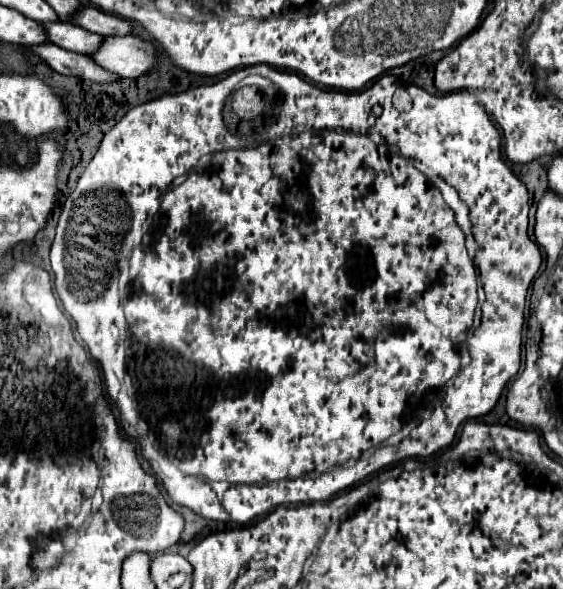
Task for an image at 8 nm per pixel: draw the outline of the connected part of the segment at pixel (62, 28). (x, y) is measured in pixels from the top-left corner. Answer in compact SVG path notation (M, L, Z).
M43 23L49 35L49 41L73 51L73 53L81 53L81 55L93 55L99 45L105 41L103 35L95 35L79 25L71 25L71 23Z

